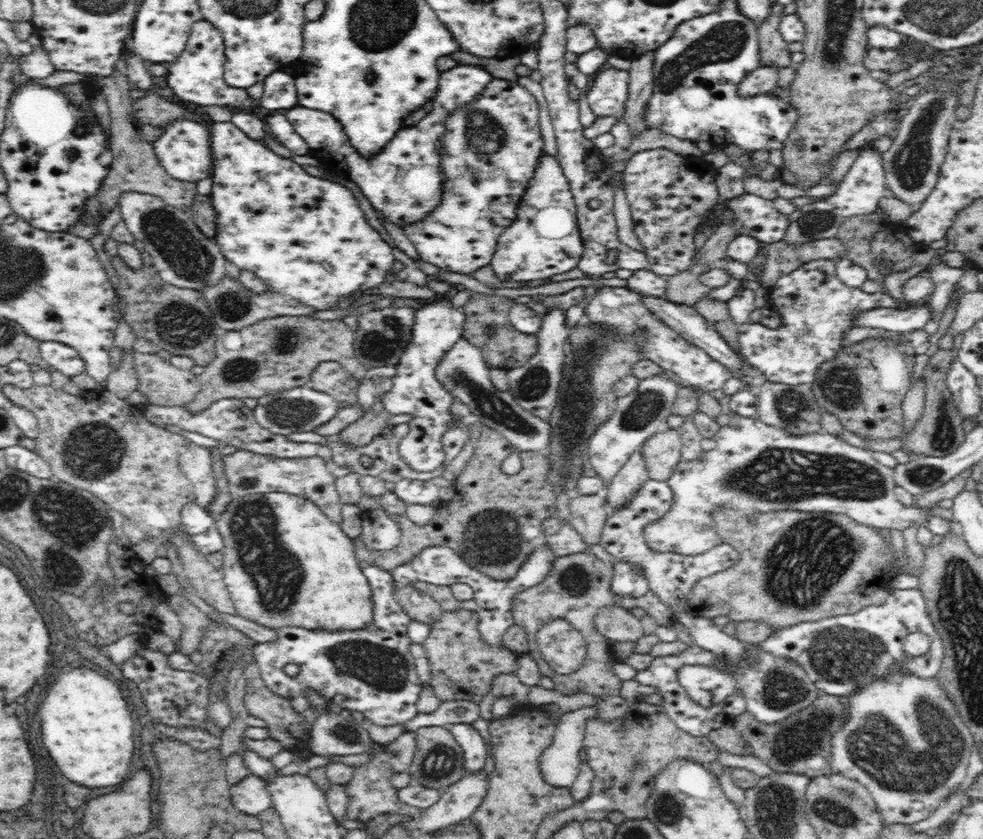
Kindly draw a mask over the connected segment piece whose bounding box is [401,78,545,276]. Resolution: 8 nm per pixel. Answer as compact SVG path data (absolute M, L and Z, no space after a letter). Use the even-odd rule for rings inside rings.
M493 78L485 88L482 95L478 100L473 100L471 103L463 104L463 107L456 107L455 111L451 112L451 115L447 116L447 119L443 122L446 130L443 132L443 138L441 140L440 157L442 168L444 168L444 196L442 196L442 204L436 206L436 210L432 210L428 216L424 217L424 220L419 220L416 224L402 227L402 232L406 234L410 242L415 246L420 258L438 268L442 268L444 271L458 272L462 274L471 274L483 266L490 265L493 254L495 253L498 239L500 234L504 232L508 225L512 224L512 220L516 220L516 208L522 200L524 190L528 188L528 184L536 172L536 164L540 160L540 156L544 150L544 140L540 133L540 125L538 123L538 103L534 96L524 87L522 87L517 81L509 81Z

